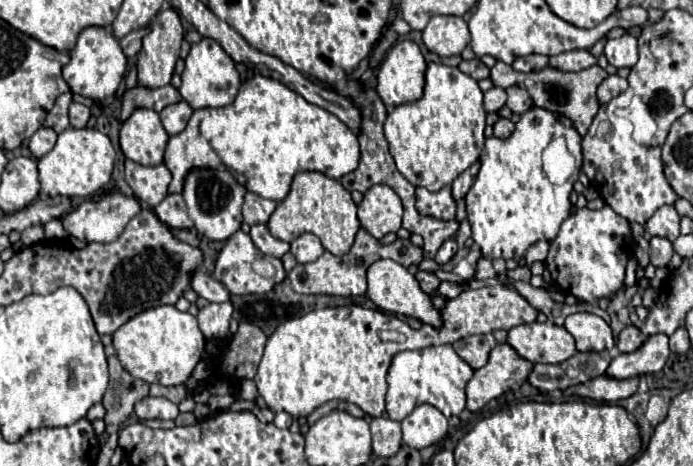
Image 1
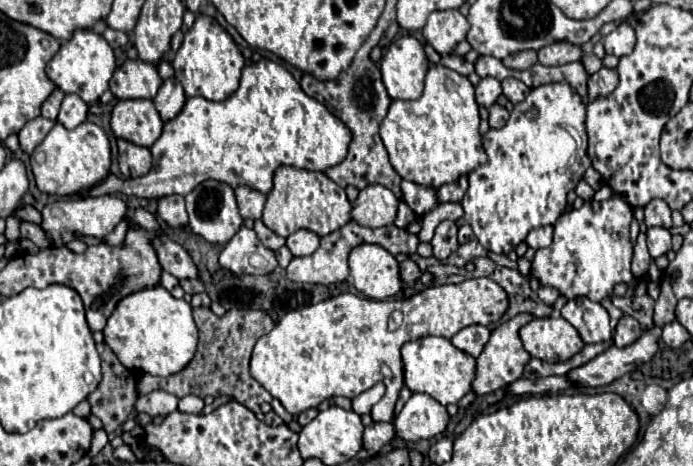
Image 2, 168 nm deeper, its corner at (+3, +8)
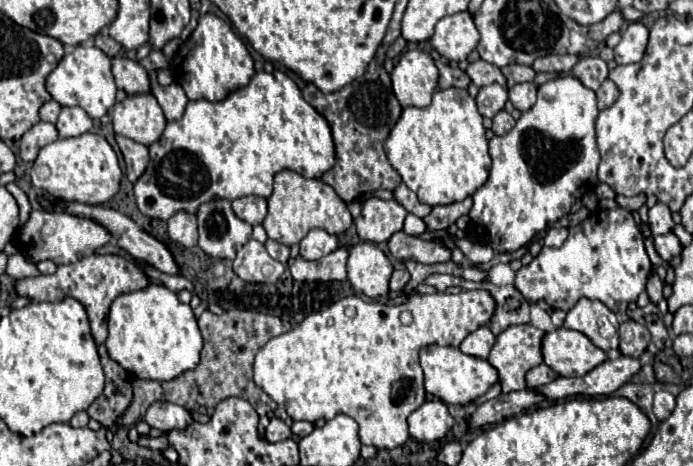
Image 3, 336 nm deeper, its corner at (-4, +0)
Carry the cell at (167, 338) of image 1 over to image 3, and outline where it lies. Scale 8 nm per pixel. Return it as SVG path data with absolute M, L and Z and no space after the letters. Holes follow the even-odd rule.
M148 284L142 290L120 294L110 304L106 348L108 356L130 376L162 382L196 368L200 360L202 336L192 308L182 304L176 292L162 284Z

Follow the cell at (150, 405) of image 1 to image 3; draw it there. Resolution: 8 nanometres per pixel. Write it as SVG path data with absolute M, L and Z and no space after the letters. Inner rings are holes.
M156 402L144 414L144 420L150 428L158 428L164 434L172 430L186 430L192 424L192 416L186 408L170 404L170 402Z

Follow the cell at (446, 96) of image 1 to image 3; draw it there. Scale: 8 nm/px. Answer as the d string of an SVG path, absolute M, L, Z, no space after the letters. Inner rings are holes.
M448 88L448 90L438 90L432 98L432 104L426 108L404 108L384 148L392 168L400 174L402 182L412 192L418 194L420 202L428 206L440 206L440 204L460 202L466 196L472 196L486 182L490 172L490 154L484 132L486 130L482 126L482 116L476 108L474 98L466 90Z

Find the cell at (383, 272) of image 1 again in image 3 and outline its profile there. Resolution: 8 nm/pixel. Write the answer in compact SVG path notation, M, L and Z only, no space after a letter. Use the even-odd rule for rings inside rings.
M360 242L348 248L348 282L354 290L368 298L388 294L388 280L392 274L390 258L372 242Z

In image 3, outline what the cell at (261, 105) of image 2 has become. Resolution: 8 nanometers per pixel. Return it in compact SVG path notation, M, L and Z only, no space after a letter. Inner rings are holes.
M274 70L272 74L268 74L268 72L254 74L254 78L250 80L248 86L232 90L224 100L218 100L218 102L190 100L188 106L186 106L184 116L180 120L168 122L166 128L164 128L164 132L162 132L162 136L160 136L160 140L156 140L154 144L150 144L148 150L150 150L150 162L148 162L148 168L144 170L144 174L134 184L134 196L136 196L136 204L138 204L140 212L146 214L146 216L150 216L150 218L156 218L156 220L168 220L170 216L174 216L180 210L196 214L202 204L212 202L212 200L236 200L236 198L242 198L242 196L262 196L262 198L268 198L272 194L272 180L274 180L274 176L280 170L294 170L294 172L302 174L304 178L320 178L326 170L332 168L332 160L334 160L332 132L328 128L328 122L302 98L300 88L286 74L282 74L278 70Z

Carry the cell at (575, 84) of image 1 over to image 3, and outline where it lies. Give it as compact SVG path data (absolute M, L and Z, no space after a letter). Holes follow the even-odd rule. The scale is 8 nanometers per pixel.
M478 60L478 62L472 62L468 68L466 68L466 74L470 76L472 84L476 84L478 88L482 86L488 86L488 84L500 84L500 86L506 86L506 80L500 72L500 68L496 68L494 64L488 64L484 60Z

